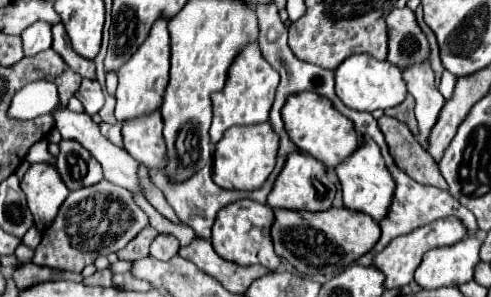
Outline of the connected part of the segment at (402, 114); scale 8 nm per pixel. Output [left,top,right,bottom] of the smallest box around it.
[384,95,418,137]

